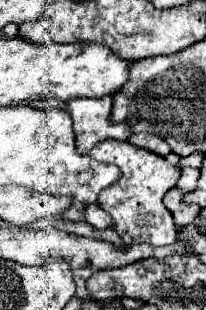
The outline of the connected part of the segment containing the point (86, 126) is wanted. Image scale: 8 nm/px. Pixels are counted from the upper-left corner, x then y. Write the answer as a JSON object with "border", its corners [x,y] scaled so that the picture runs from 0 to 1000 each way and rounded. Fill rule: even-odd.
{"border":[[[549,313],[325,326],[325,358],[354,384],[354,423],[374,435],[374,494],[422,500],[442,474],[510,448],[617,455],[636,442],[636,410],[617,397],[539,390],[539,339]]]}

